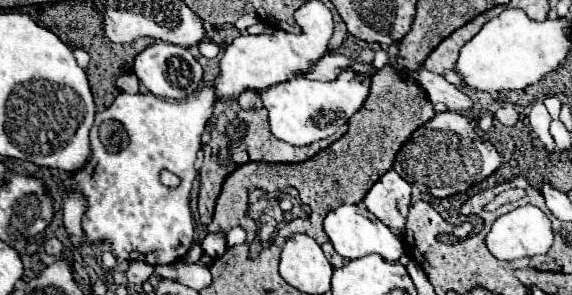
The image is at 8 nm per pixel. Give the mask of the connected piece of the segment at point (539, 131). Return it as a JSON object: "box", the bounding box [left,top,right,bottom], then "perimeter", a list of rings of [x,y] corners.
{"box":[527,101,555,153],"perimeter":[[[537,101],[537,103],[531,107],[531,113],[527,115],[527,119],[529,119],[529,125],[531,125],[533,133],[535,133],[535,135],[541,139],[541,143],[545,145],[545,151],[547,151],[547,153],[553,153],[553,151],[555,151],[555,141],[553,141],[553,137],[551,137],[551,133],[549,133],[551,115],[549,115],[547,107],[545,107],[541,101]]]}

